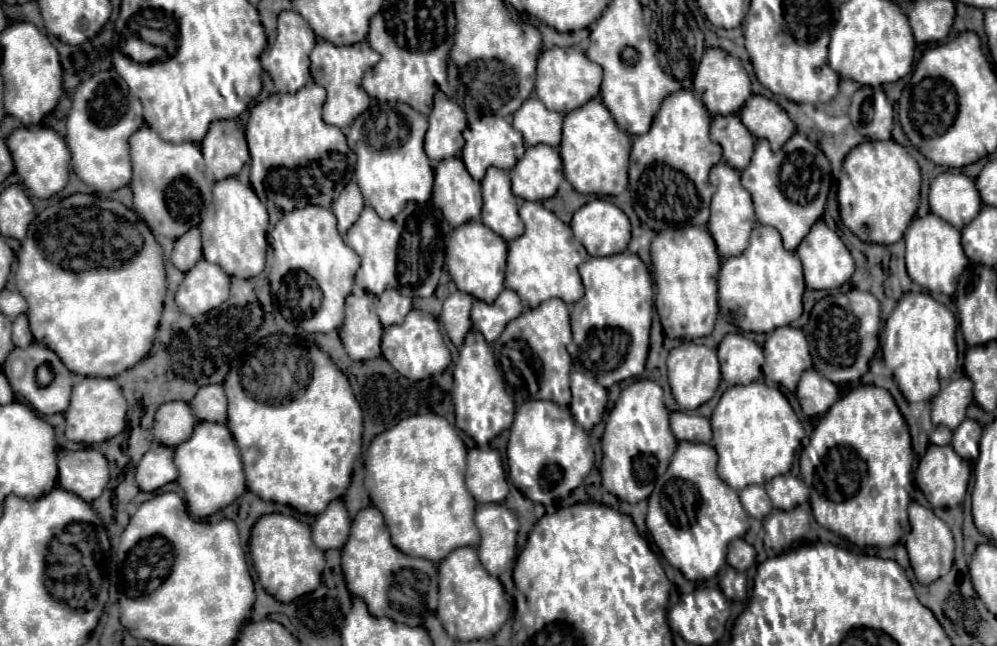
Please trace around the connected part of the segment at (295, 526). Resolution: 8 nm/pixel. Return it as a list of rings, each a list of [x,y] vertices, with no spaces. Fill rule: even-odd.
[[[269,513],[259,517],[259,521],[253,525],[251,531],[249,551],[261,585],[277,601],[291,603],[293,599],[315,591],[321,583],[321,573],[325,569],[325,555],[319,547],[315,547],[309,525],[297,521],[291,515]]]

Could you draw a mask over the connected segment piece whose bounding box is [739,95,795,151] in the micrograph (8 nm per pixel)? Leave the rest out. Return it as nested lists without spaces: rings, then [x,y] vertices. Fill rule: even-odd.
[[[751,95],[741,107],[739,119],[757,139],[767,139],[773,151],[795,133],[795,125],[781,105],[763,95]]]

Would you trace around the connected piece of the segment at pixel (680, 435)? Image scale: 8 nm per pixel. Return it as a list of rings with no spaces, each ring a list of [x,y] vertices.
[[[673,411],[671,431],[677,437],[677,441],[697,441],[697,443],[711,441],[711,425],[709,425],[709,419],[703,415]]]

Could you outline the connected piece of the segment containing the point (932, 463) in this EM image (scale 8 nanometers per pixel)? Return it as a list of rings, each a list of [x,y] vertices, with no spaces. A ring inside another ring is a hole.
[[[929,445],[927,453],[923,455],[917,473],[915,473],[915,483],[931,503],[931,507],[957,507],[967,491],[967,483],[971,477],[971,464],[965,459],[961,459],[951,445],[939,447],[939,445]]]

